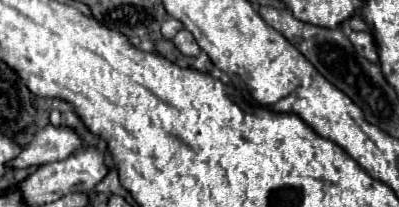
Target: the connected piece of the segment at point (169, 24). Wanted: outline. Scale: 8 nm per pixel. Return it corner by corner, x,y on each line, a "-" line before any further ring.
169,18
165,24
163,24
163,28
161,28
161,34
163,34
163,38
167,38
167,40
171,40
179,30
183,30
183,24
179,22
179,20
175,20
175,18

